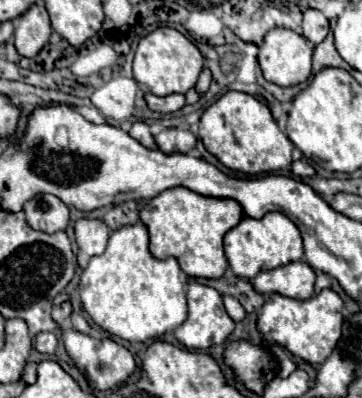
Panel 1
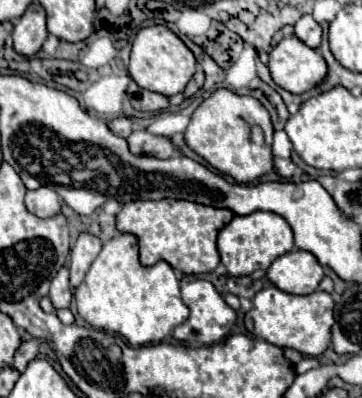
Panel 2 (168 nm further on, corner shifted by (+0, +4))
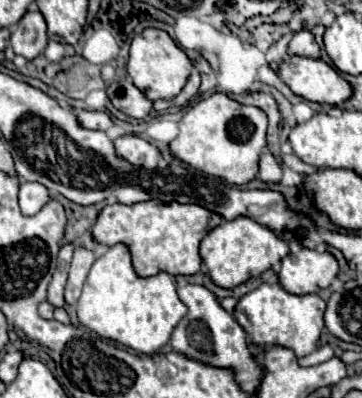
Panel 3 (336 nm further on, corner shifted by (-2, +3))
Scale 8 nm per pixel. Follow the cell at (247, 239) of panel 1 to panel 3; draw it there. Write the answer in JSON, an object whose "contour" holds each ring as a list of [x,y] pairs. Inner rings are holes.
{"contour":[[[236,217],[232,221],[222,221],[214,227],[200,243],[200,255],[208,267],[212,281],[224,289],[232,289],[240,283],[246,283],[250,277],[260,275],[290,253],[288,243],[272,229],[250,221],[250,217]]]}

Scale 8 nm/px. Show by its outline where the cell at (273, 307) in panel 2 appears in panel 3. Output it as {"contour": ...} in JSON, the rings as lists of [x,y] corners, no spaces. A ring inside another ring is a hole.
{"contour":[[[262,283],[258,289],[246,293],[234,311],[236,321],[252,337],[256,345],[282,345],[304,357],[318,347],[318,339],[324,329],[326,303],[318,295],[292,295],[284,291],[278,283]]]}

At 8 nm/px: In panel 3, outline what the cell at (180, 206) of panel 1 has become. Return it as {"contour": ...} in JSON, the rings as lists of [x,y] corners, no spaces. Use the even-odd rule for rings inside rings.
{"contour":[[[144,201],[134,205],[106,205],[98,215],[92,237],[98,243],[114,245],[126,243],[132,253],[134,269],[140,277],[150,277],[160,271],[170,275],[194,275],[202,269],[202,257],[198,253],[200,241],[208,231],[218,227],[222,217],[214,211],[202,209],[200,205],[182,205],[182,203],[160,203]]]}

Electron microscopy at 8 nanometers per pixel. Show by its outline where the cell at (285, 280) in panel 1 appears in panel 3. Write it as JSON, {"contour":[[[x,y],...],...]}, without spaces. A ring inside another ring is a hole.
{"contour":[[[302,249],[296,255],[286,255],[282,259],[278,279],[280,285],[294,295],[318,293],[330,287],[338,273],[338,263],[330,253],[320,253],[316,249]]]}

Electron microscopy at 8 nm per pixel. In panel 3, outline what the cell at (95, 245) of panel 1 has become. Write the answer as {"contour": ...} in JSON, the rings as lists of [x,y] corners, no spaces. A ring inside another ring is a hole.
{"contour":[[[76,245],[74,259],[72,259],[72,265],[70,265],[70,275],[68,275],[68,285],[66,285],[66,303],[76,303],[78,301],[82,283],[84,283],[84,279],[86,279],[94,261],[96,261],[96,257],[94,257],[92,251]]]}

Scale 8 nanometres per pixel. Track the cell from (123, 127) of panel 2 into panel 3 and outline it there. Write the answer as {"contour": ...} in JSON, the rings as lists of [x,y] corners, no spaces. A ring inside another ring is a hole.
{"contour":[[[78,111],[78,119],[86,129],[94,129],[94,131],[106,131],[114,127],[110,115],[100,111]]]}

